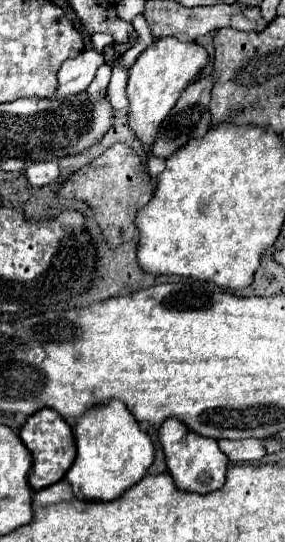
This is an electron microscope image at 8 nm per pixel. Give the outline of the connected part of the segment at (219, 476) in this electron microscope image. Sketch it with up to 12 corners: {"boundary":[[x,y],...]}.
{"boundary":[[180,419],[160,425],[176,487],[208,493],[224,485],[218,441]]}

